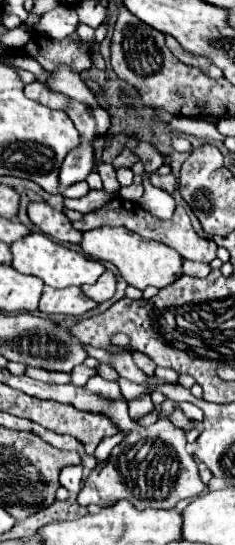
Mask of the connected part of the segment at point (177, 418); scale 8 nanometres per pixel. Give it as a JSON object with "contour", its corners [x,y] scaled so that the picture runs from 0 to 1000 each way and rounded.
{"contour":[[[762,745],[728,756],[728,774],[736,774],[753,785],[770,785],[770,789],[804,789],[804,785],[813,785],[804,767],[770,756],[770,749],[762,749]]]}

